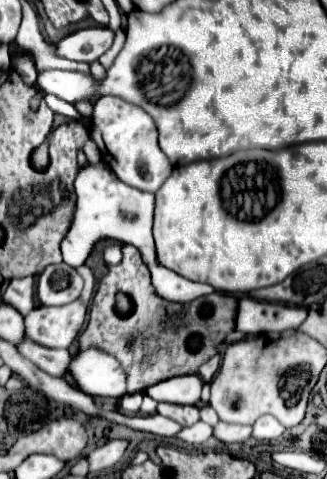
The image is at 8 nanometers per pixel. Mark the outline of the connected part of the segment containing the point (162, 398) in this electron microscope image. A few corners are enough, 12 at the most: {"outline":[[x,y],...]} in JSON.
{"outline":[[174,376],[150,386],[156,402],[194,406],[204,380]]}

